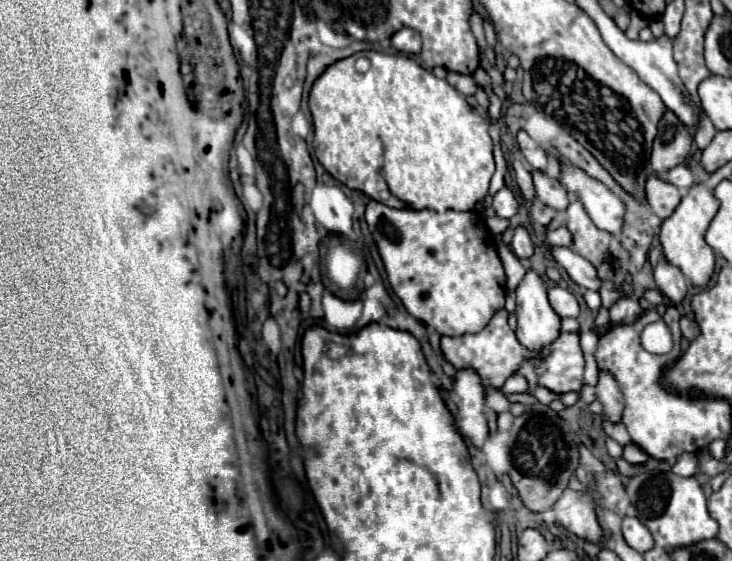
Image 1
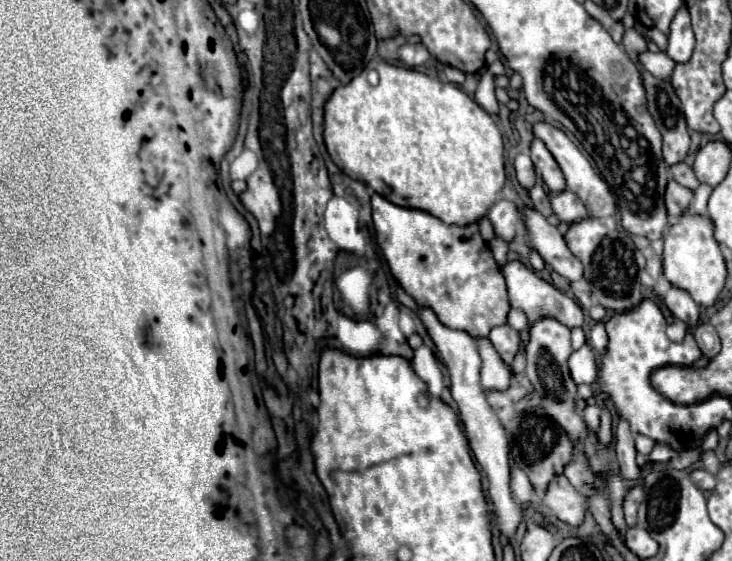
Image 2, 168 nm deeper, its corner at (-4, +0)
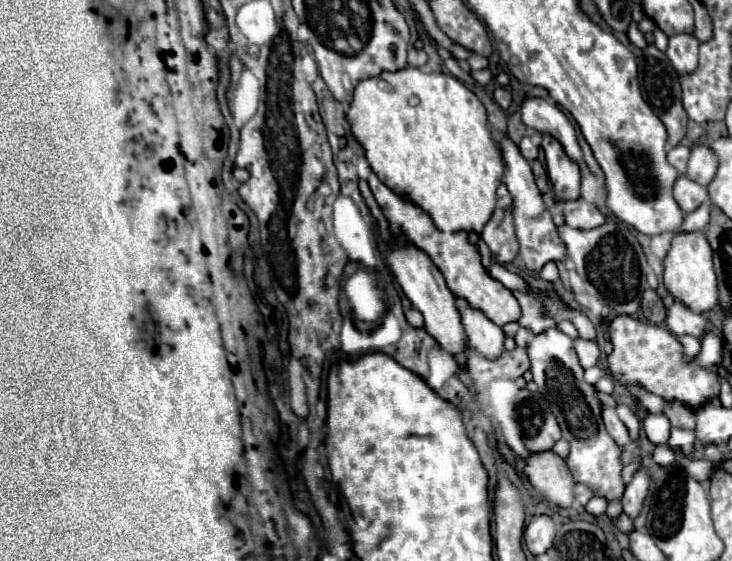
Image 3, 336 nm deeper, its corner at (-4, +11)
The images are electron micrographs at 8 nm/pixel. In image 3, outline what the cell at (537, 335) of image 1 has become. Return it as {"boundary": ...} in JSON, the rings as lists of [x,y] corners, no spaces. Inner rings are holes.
{"boundary":[[[550,328],[532,338],[528,344],[528,356],[538,392],[550,402],[550,410],[560,424],[562,438],[570,444],[566,464],[574,476],[574,482],[586,484],[596,496],[602,496],[608,502],[622,500],[626,484],[622,480],[620,446],[606,432],[602,420],[602,402],[596,398],[596,386],[584,382],[584,368],[578,362],[572,338],[556,328]]]}

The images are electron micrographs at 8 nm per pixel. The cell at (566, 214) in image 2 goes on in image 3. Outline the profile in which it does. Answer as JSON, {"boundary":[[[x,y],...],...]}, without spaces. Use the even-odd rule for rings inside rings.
{"boundary":[[[582,198],[574,200],[574,202],[564,202],[564,218],[566,218],[568,226],[578,228],[578,230],[596,228],[606,222],[604,214],[596,206],[588,204]]]}

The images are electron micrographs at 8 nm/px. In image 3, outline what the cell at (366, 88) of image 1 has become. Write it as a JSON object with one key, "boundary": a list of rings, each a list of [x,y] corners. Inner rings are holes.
{"boundary":[[[418,68],[398,72],[382,72],[374,80],[362,80],[354,90],[354,102],[346,116],[352,122],[352,134],[366,150],[366,160],[376,176],[398,196],[410,200],[426,214],[442,232],[482,232],[496,206],[496,188],[504,174],[498,148],[492,142],[486,108],[482,102],[454,76],[424,74]]]}

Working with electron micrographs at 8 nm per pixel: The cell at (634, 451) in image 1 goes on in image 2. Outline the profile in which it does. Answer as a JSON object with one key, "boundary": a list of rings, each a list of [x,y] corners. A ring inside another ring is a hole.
{"boundary":[[[656,445],[656,447],[652,449],[652,453],[648,455],[648,459],[650,459],[650,461],[660,461],[660,463],[664,463],[664,461],[668,461],[672,455],[676,455],[676,451],[672,451],[670,447],[666,447],[666,445]]]}

